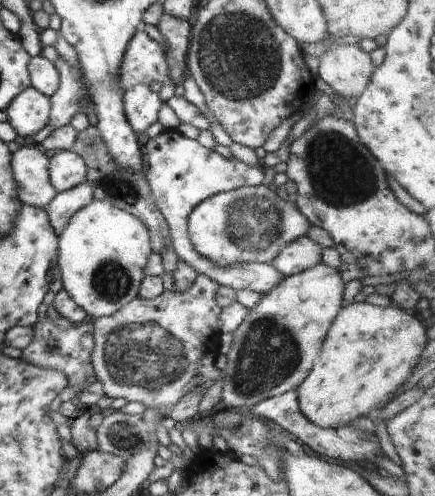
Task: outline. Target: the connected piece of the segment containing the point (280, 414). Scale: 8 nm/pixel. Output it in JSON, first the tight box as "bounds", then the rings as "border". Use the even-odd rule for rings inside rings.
{"bounds":[250,389,382,463],"border":[[[289,389],[283,394],[260,401],[250,409],[255,414],[254,417],[268,419],[268,421],[280,425],[282,429],[290,431],[292,437],[296,437],[299,443],[310,447],[318,456],[332,457],[332,459],[340,459],[340,461],[368,461],[368,463],[374,463],[379,458],[378,453],[382,451],[378,437],[375,435],[376,428],[372,420],[362,416],[341,429],[320,427],[311,422],[301,412],[295,389]]]}

